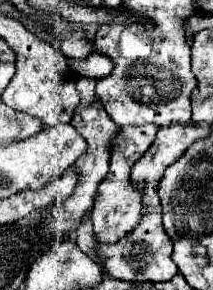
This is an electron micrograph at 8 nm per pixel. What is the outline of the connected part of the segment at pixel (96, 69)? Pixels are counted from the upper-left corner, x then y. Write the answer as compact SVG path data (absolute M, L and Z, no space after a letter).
M94 51L82 63L70 63L70 71L74 71L74 75L88 75L94 79L102 79L110 75L112 69L114 69L114 61L110 57L104 57L100 51Z

